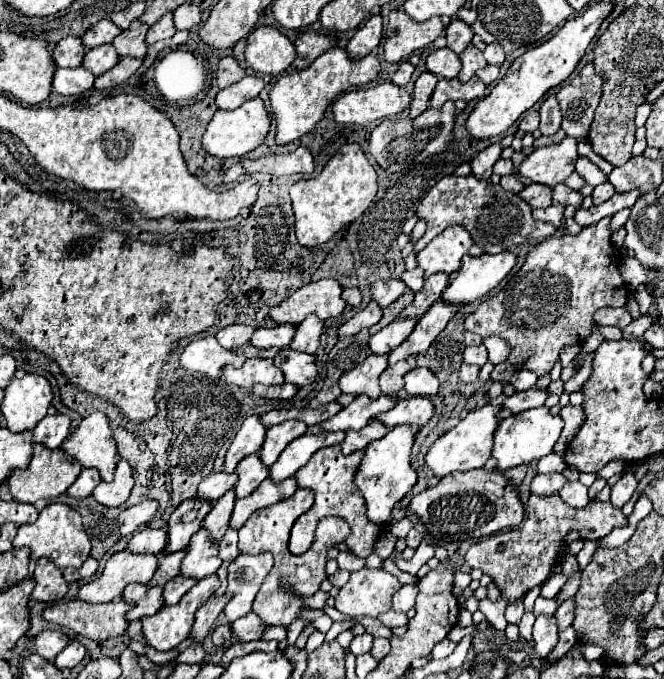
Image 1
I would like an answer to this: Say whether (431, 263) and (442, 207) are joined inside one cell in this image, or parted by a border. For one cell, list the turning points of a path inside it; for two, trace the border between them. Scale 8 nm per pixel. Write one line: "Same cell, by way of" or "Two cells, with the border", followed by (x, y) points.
Two cells, with the border (417, 254), (431, 240), (434, 240), (441, 234), (445, 228), (454, 225), (461, 225), (463, 228), (466, 228), (471, 238), (483, 248), (484, 253)

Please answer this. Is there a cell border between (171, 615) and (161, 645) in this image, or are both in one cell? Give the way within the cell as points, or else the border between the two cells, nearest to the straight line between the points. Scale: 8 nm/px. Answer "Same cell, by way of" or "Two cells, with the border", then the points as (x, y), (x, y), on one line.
Same cell, by way of (162, 629)

